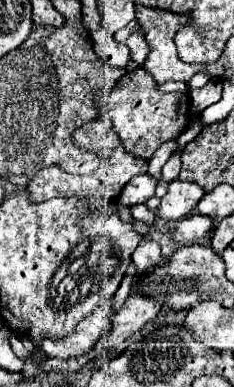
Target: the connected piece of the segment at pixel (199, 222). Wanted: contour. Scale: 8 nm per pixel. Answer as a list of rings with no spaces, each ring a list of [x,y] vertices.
[[[201,213],[189,215],[189,217],[185,217],[185,219],[181,219],[177,223],[173,239],[183,243],[183,245],[191,245],[197,239],[203,239],[213,229],[213,223],[215,221],[211,217],[207,217],[207,215],[201,215]]]

